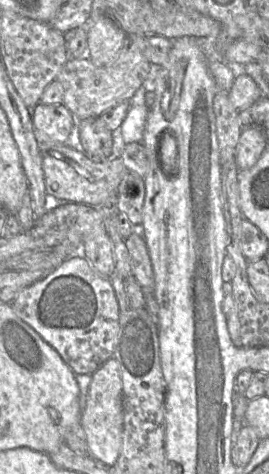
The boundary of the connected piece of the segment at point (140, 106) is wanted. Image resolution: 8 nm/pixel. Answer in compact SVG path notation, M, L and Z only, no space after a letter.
M142 86L130 99L129 110L120 126L123 141L128 144L142 142L150 108L145 103L147 90Z

